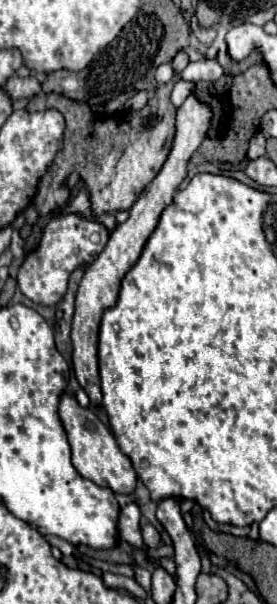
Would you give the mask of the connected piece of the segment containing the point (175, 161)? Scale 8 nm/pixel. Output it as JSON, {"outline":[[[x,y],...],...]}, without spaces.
{"outline":[[[192,90],[188,94],[188,98],[184,100],[184,104],[176,112],[176,136],[174,136],[168,160],[164,162],[164,166],[156,174],[156,178],[144,188],[140,198],[134,202],[134,206],[128,212],[130,214],[128,220],[124,224],[120,224],[110,234],[108,244],[98,254],[98,258],[88,266],[86,274],[80,280],[80,286],[78,286],[78,292],[76,292],[76,312],[74,312],[74,320],[72,320],[72,348],[74,348],[72,364],[74,364],[74,374],[76,374],[78,382],[80,382],[80,386],[90,396],[92,406],[102,404],[102,390],[100,390],[100,376],[98,376],[98,328],[100,328],[100,318],[102,318],[104,310],[108,310],[108,308],[112,308],[116,304],[118,292],[120,292],[120,282],[122,282],[124,274],[138,262],[138,258],[142,254],[142,248],[144,248],[146,240],[150,238],[150,234],[154,232],[162,210],[172,202],[176,188],[188,176],[190,156],[200,148],[202,140],[206,138],[206,134],[210,130],[210,124],[212,124],[210,106],[200,102],[196,98],[196,90]]]}

